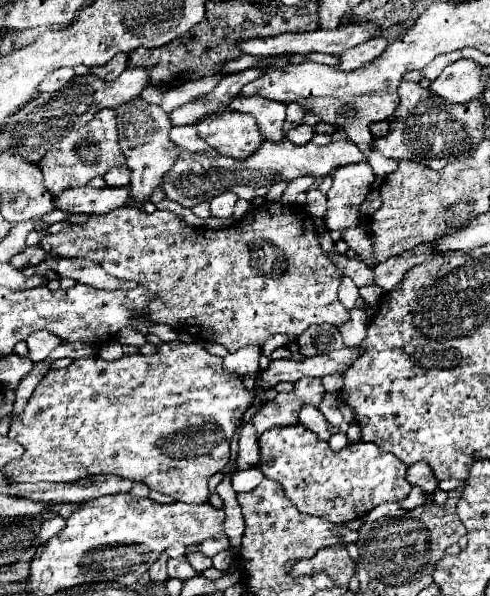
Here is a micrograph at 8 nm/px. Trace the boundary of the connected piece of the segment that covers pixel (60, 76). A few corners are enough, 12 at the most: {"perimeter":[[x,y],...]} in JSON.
{"perimeter":[[71,67],[59,68],[45,77],[39,92],[57,92],[75,77]]}

